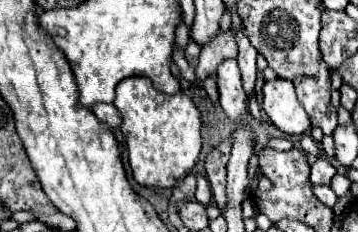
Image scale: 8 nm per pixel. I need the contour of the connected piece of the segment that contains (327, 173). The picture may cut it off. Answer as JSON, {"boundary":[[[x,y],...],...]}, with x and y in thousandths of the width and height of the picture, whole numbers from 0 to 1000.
{"boundary":[[[880,694],[869,711],[869,789],[874,797],[913,797],[925,789],[925,763],[941,746],[941,728],[919,694]]]}

